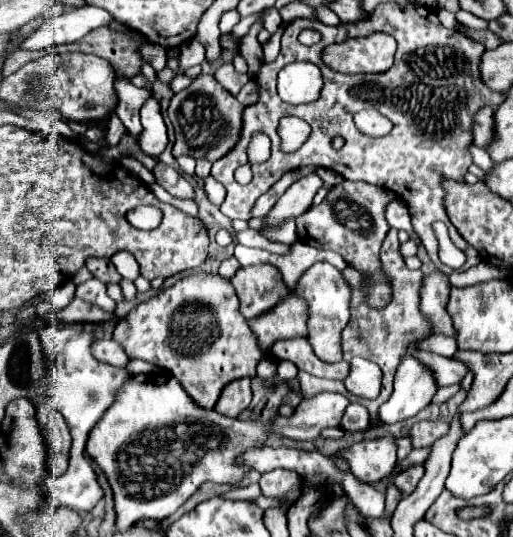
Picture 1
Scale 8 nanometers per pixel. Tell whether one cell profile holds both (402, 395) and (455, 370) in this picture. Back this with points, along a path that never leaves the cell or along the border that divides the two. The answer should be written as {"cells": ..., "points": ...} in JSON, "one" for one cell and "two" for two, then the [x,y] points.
{"cells":"two","points":[[418,349],[415,350],[414,357],[417,360],[419,360],[419,362],[422,362],[430,370],[430,373],[433,374],[435,384],[438,389]]}

